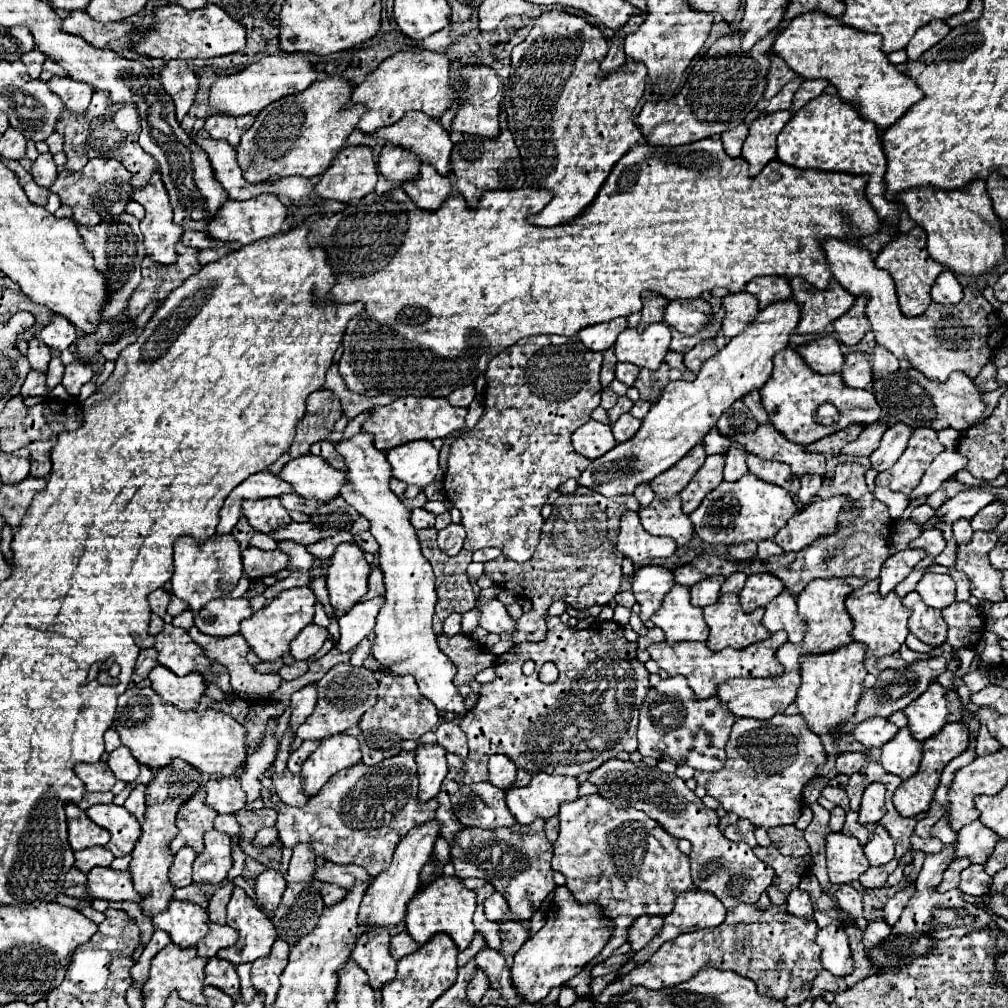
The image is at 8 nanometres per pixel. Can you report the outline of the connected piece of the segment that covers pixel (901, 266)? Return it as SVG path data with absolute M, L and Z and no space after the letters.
M914 227L904 235L894 237L876 257L876 267L886 269L894 283L896 283L896 293L898 293L898 303L904 315L914 317L920 315L928 309L930 305L930 289L934 285L934 281L938 279L938 275L944 271L944 267L940 263L936 263L928 251L926 251L926 231L922 227Z

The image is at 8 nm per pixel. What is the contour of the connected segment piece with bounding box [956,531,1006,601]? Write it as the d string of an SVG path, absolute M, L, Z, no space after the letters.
M994 531L974 533L968 545L960 545L956 569L964 571L970 579L970 593L986 601L1004 601L1004 591L1000 587L1000 571L988 561L988 551L998 541Z

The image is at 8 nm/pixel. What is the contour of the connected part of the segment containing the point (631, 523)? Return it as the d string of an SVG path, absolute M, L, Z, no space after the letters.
M626 511L620 519L620 533L616 541L616 551L632 559L634 565L642 565L648 559L670 557L676 551L676 543L668 537L656 537L644 531L640 517L634 511Z

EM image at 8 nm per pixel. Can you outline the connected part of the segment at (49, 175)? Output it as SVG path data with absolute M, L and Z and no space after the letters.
M40 153L38 159L34 161L30 173L32 173L32 177L34 177L34 181L36 181L38 185L42 185L42 187L52 185L52 181L54 181L56 175L58 175L56 163L52 161L52 153Z

